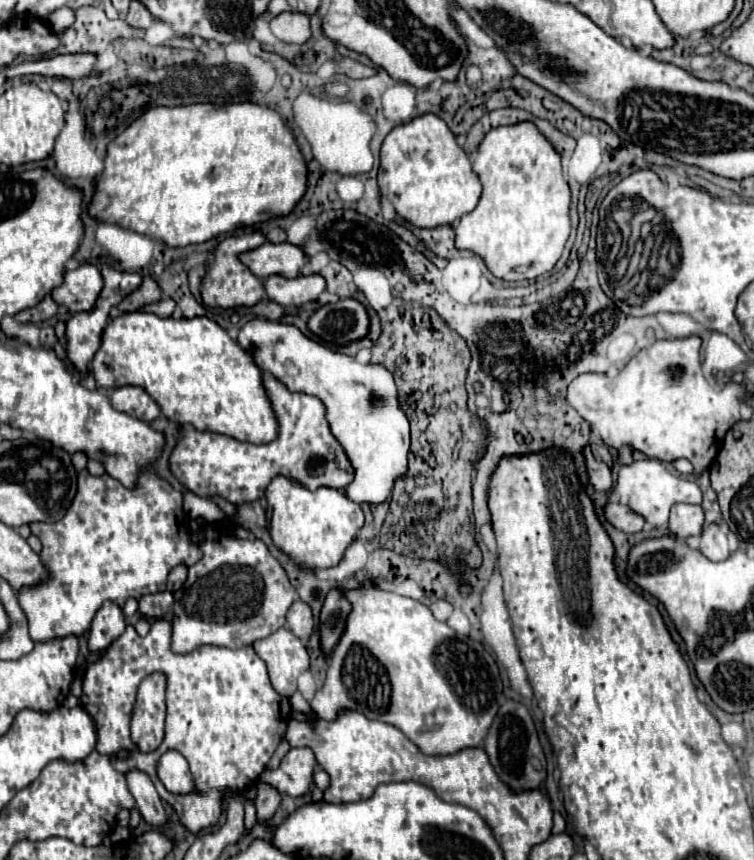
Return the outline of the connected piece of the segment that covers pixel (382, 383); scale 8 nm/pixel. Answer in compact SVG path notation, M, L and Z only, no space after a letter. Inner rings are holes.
M249 321L241 331L237 343L255 359L255 365L263 371L275 375L289 391L301 391L319 397L327 407L327 421L333 435L347 451L353 467L355 479L347 485L345 495L355 503L383 503L395 485L395 479L407 473L407 453L409 453L409 421L399 407L399 393L393 375L383 365L361 365L355 357L331 351L329 347L305 337L297 327L273 323L273 321Z

